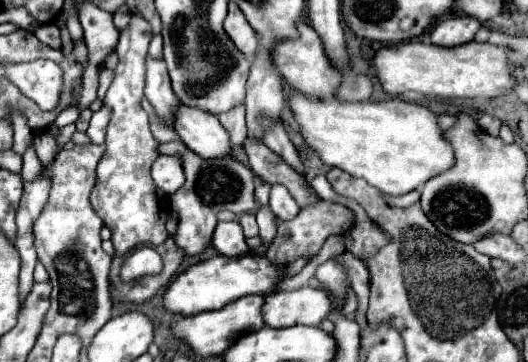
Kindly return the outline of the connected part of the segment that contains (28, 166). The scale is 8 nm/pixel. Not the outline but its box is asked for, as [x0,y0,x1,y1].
[20,146,40,182]

